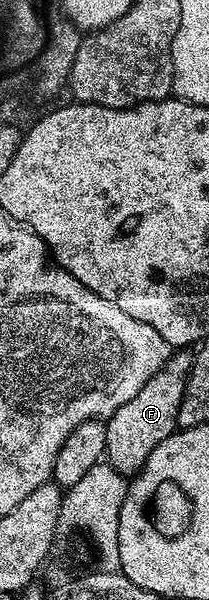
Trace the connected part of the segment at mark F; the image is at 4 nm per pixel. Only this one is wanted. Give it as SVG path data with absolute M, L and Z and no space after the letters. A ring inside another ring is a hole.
M188 350L173 351L162 370L158 370L158 374L154 374L154 378L150 378L150 382L146 382L146 386L142 386L142 390L138 390L138 394L134 394L130 402L126 402L126 406L118 406L118 410L114 410L114 414L107 417L104 455L107 463L121 475L135 477L144 467L146 458L154 454L154 446L158 446L158 442L177 431L178 406L182 406L182 398L186 394L192 357L193 353Z

